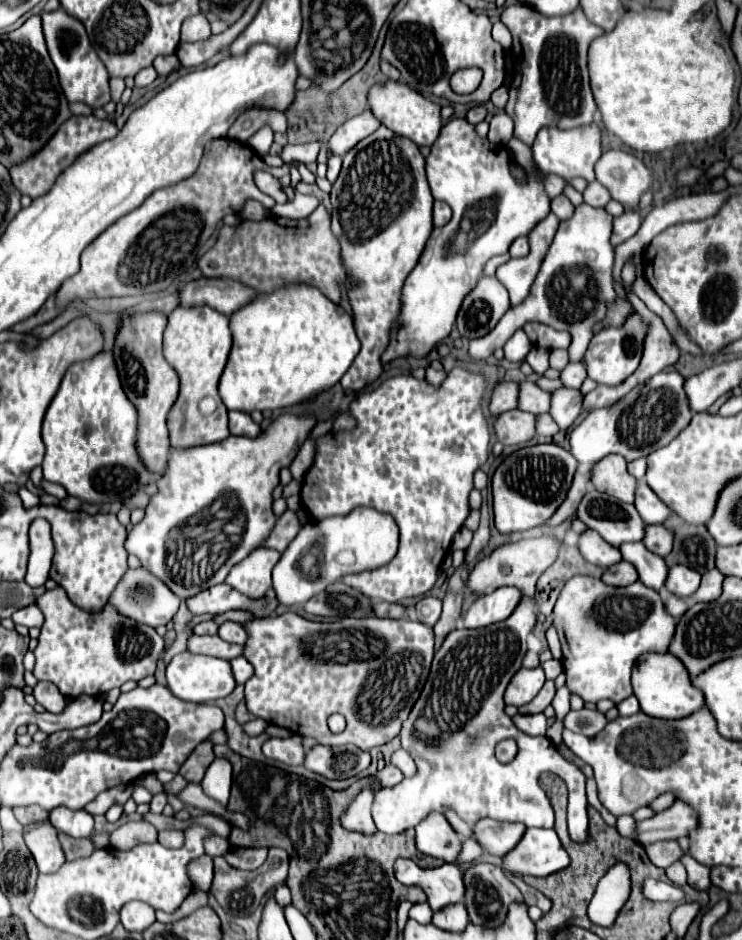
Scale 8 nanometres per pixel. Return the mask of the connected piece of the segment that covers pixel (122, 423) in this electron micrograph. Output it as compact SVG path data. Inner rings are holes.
M99 353L89 361L79 361L71 365L61 381L57 395L53 397L45 419L43 419L43 443L45 443L45 459L42 462L43 477L51 483L63 485L71 497L77 497L85 503L123 503L129 499L137 487L137 475L153 475L141 461L137 451L137 409L125 397L121 389L121 381L117 377L117 369L113 365L113 355Z

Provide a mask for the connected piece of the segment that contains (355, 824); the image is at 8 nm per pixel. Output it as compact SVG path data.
M373 785L363 787L363 791L353 799L353 803L341 815L341 827L359 833L359 835L375 835L377 827L371 819L371 805L375 799L377 789Z

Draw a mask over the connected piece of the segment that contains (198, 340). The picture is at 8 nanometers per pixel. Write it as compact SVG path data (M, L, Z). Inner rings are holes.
M207 305L177 307L175 311L169 313L163 353L169 365L179 373L179 379L181 379L179 399L169 413L169 439L175 449L211 445L229 437L227 409L219 399L217 385L227 365L231 345L233 345L233 335L229 327L229 317L225 317L223 313L217 313ZM203 397L213 397L217 401L217 409L211 415L203 415L199 411L199 401Z

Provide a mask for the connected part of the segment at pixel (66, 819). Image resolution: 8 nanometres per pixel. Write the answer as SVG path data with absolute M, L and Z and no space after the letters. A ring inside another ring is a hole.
M55 807L49 813L49 821L57 831L67 833L75 839L89 837L93 833L93 817L83 809L81 811L71 811L67 807Z

